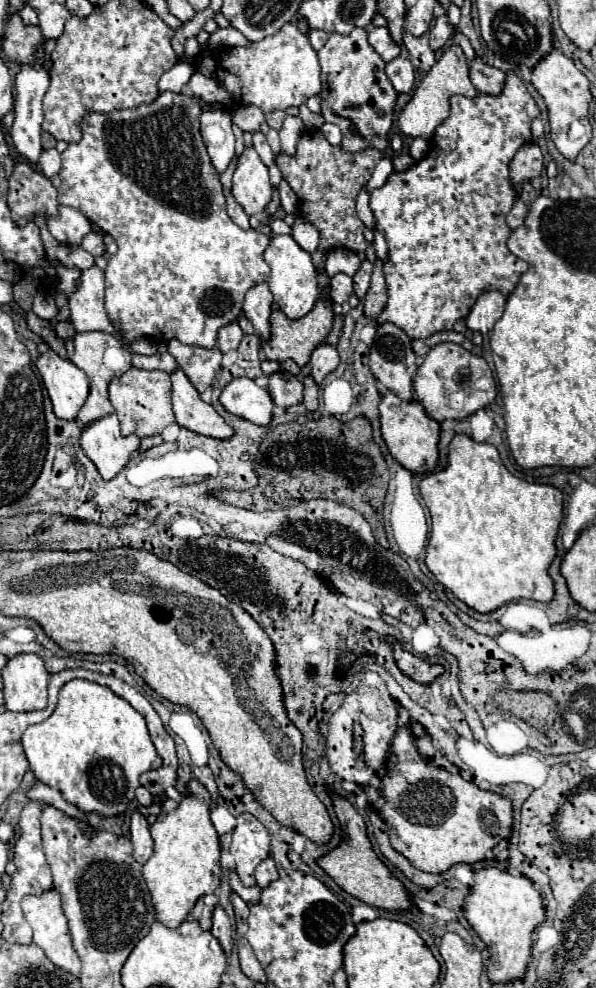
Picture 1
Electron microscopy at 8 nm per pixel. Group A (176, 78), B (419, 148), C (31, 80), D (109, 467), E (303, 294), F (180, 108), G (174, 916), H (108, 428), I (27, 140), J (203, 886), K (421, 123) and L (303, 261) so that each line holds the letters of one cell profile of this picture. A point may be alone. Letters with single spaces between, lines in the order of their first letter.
A
B
C I
D H
E L
F
G J
K

